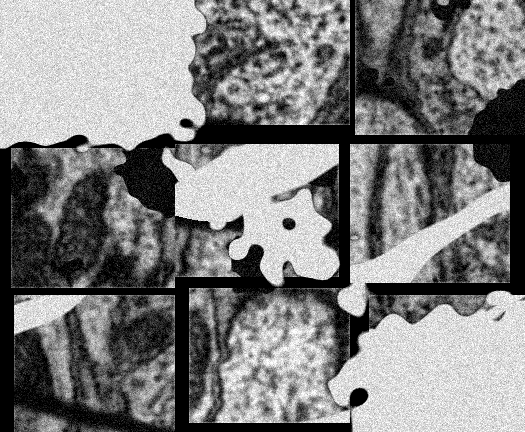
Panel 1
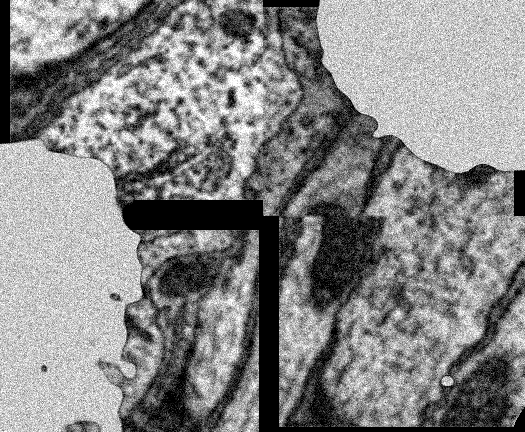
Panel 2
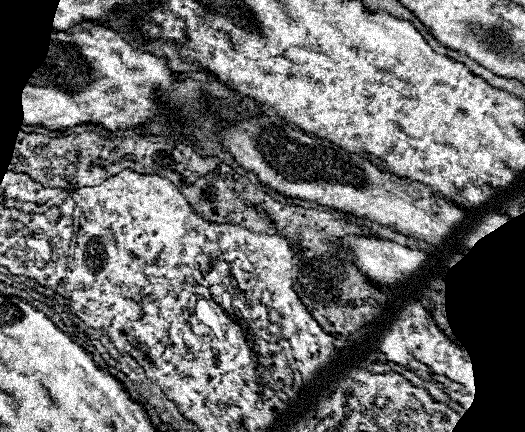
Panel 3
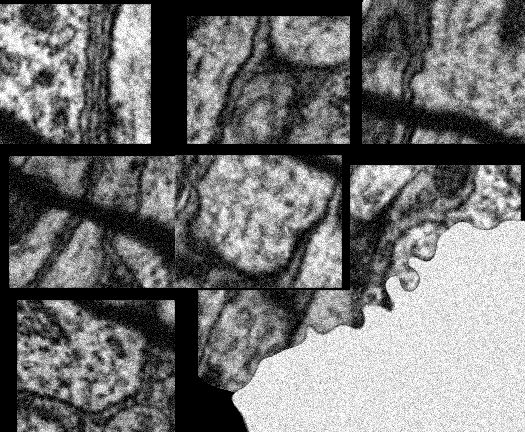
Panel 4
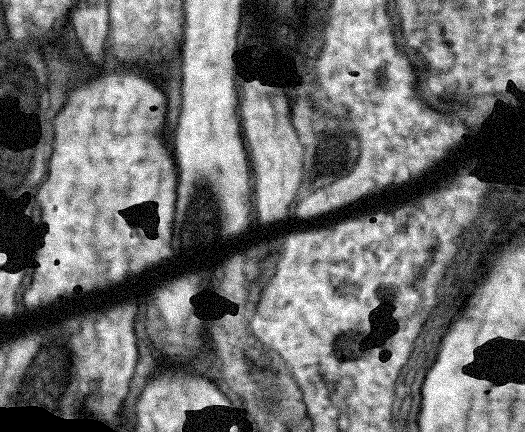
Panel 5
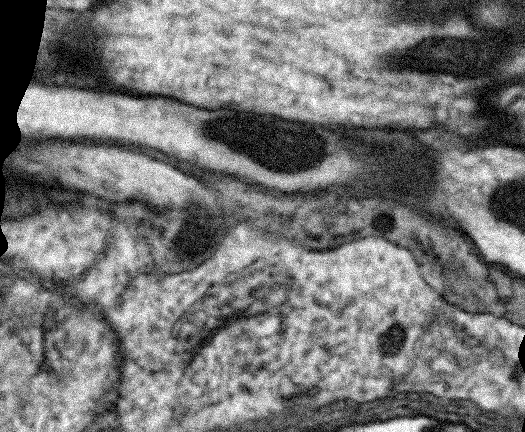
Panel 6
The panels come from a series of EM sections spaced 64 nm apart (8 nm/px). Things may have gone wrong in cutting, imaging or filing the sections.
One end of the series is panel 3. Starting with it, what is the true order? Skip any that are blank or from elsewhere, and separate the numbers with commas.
3, 6, 1, 2, 4, 5

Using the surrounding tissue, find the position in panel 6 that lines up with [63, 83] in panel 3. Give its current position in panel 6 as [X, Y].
[509, 215]

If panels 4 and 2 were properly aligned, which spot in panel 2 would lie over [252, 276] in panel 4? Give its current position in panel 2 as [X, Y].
[337, 406]

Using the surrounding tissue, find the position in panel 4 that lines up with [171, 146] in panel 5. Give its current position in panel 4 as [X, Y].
[307, 231]

